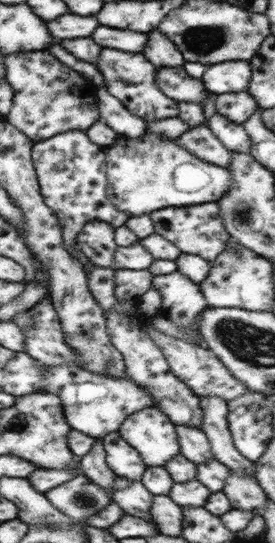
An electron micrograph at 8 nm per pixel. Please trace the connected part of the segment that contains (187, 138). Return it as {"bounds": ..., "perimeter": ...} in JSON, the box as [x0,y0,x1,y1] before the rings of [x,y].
{"bounds":[145,124,232,169],"perimeter":[[[205,124],[189,128],[183,135],[175,139],[170,139],[170,137],[165,137],[160,133],[150,133],[150,131],[146,131],[145,134],[157,136],[162,140],[171,140],[183,146],[195,157],[208,161],[207,163],[211,163],[211,165],[217,165],[226,169],[229,167],[229,163],[231,163],[230,157],[232,156],[232,152],[213,135],[213,132]]]}

